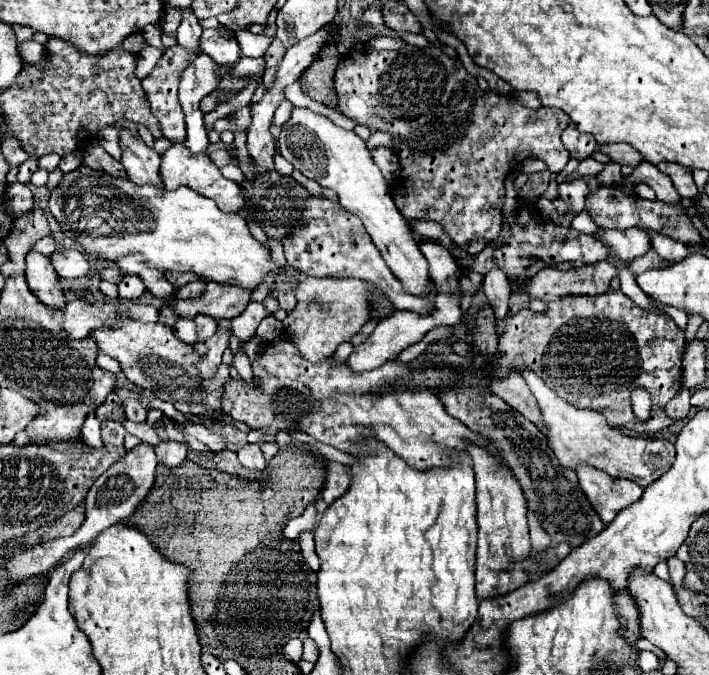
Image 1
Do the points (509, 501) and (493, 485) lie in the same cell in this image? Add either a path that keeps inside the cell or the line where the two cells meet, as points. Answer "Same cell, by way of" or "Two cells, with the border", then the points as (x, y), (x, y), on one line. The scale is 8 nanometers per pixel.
Same cell, by way of (505, 490)

